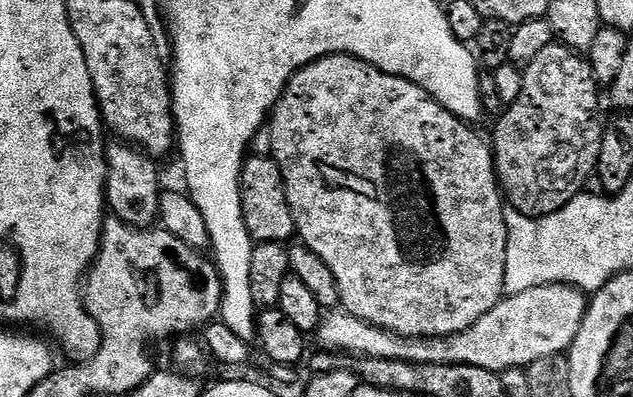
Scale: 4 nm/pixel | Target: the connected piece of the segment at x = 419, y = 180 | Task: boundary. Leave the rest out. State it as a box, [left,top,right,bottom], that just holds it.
[269,55,507,339]

